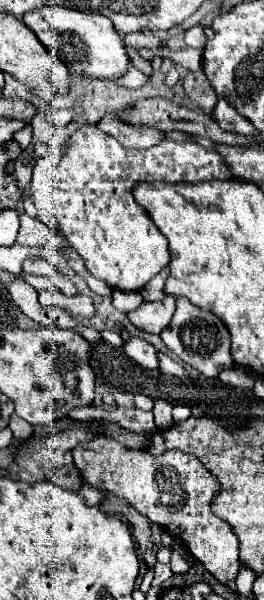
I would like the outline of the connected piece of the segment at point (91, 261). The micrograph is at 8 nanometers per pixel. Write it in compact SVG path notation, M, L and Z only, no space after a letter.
M96 127L76 131L62 161L52 173L52 213L62 235L80 253L88 271L112 289L142 291L146 283L170 263L166 237L158 231L146 211L134 201L132 189L138 181L212 181L230 179L222 157L196 143L162 143L136 151L122 147L114 137Z

